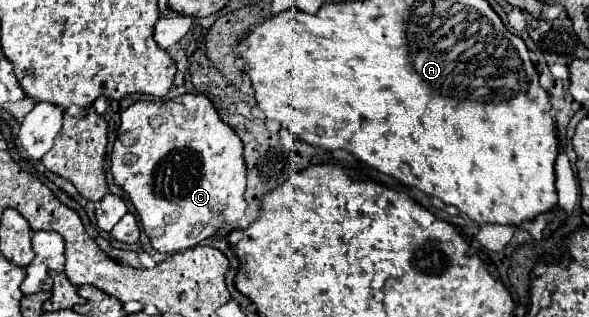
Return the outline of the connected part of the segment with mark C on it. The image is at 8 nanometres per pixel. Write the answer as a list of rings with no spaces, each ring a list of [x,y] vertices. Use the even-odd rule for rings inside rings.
[[[179,95],[175,99],[163,99],[163,101],[135,101],[131,107],[127,107],[121,113],[121,127],[117,131],[117,139],[115,139],[113,153],[111,153],[111,173],[113,173],[115,183],[129,195],[131,203],[137,209],[143,231],[147,233],[153,249],[159,251],[159,253],[177,253],[177,251],[183,251],[183,249],[197,247],[207,237],[215,235],[221,225],[239,221],[245,215],[245,209],[247,209],[247,201],[243,197],[245,181],[247,181],[247,165],[245,165],[245,159],[243,159],[243,141],[239,139],[239,135],[229,125],[225,125],[221,121],[215,105],[205,95]]]

